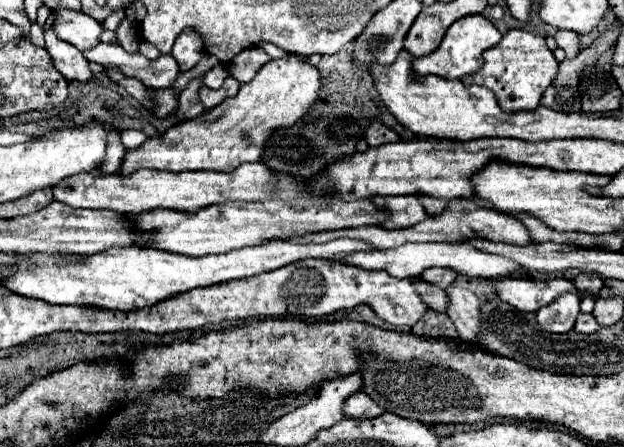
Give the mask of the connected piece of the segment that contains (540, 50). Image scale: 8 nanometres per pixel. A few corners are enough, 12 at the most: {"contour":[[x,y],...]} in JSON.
{"contour":[[510,30],[466,86],[526,112],[558,74],[546,38]]}

